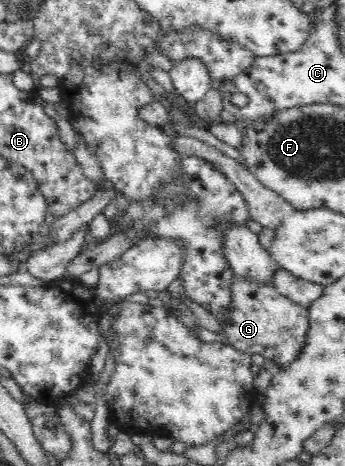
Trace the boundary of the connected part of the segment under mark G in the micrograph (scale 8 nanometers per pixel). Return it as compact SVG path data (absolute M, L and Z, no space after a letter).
M234 275L235 280L232 283L232 313L226 323L221 323L221 340L224 340L231 347L236 348L242 353L258 353L264 359L270 359L277 365L277 369L286 367L295 361L304 353L304 345L308 341L308 331L310 329L310 320L308 317L308 308L298 305L284 297L273 285L252 284L244 281L241 277Z

